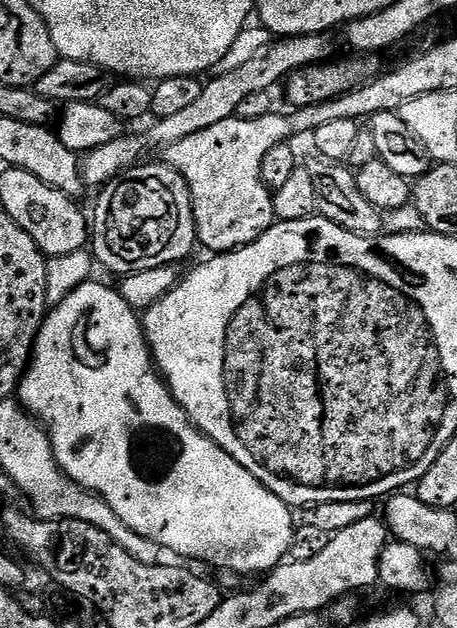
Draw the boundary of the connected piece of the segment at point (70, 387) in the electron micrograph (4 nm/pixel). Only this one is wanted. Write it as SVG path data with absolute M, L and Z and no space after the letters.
M87 282L80 285L64 302L49 309L38 337L34 339L34 350L28 361L26 375L20 385L20 403L31 416L37 418L50 433L50 445L59 468L69 480L74 480L80 487L100 497L112 510L116 510L116 518L124 522L136 534L156 542L167 553L175 552L178 556L187 556L190 560L207 560L214 568L227 568L230 572L239 572L242 576L254 576L257 572L269 574L289 557L296 516L291 505L286 504L272 490L268 490L232 454L228 454L216 441L210 440L202 431L190 423L186 411L174 400L173 394L166 386L154 362L150 351L150 343L146 340L146 332L142 328L139 313L128 302L124 302L121 291L117 287L109 288L106 284Z

